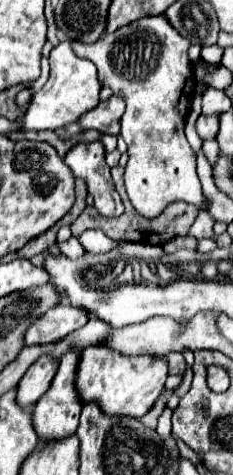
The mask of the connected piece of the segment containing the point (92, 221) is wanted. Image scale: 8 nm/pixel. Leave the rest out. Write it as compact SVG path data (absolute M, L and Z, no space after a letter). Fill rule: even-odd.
M112 167L112 179L114 179L114 185L118 189L118 193L124 201L124 207L126 211L120 215L120 217L114 217L114 219L108 219L108 217L102 217L102 215L90 215L90 213L80 213L80 217L70 225L72 227L72 235L78 237L82 231L86 229L102 229L110 239L120 239L120 241L138 241L138 243L146 243L146 245L162 245L178 235L186 235L188 233L188 227L192 225L194 217L196 217L196 209L192 209L192 205L188 203L170 203L156 219L144 219L142 215L136 213L136 209L130 205L130 199L126 195L126 189L124 189L124 167Z

